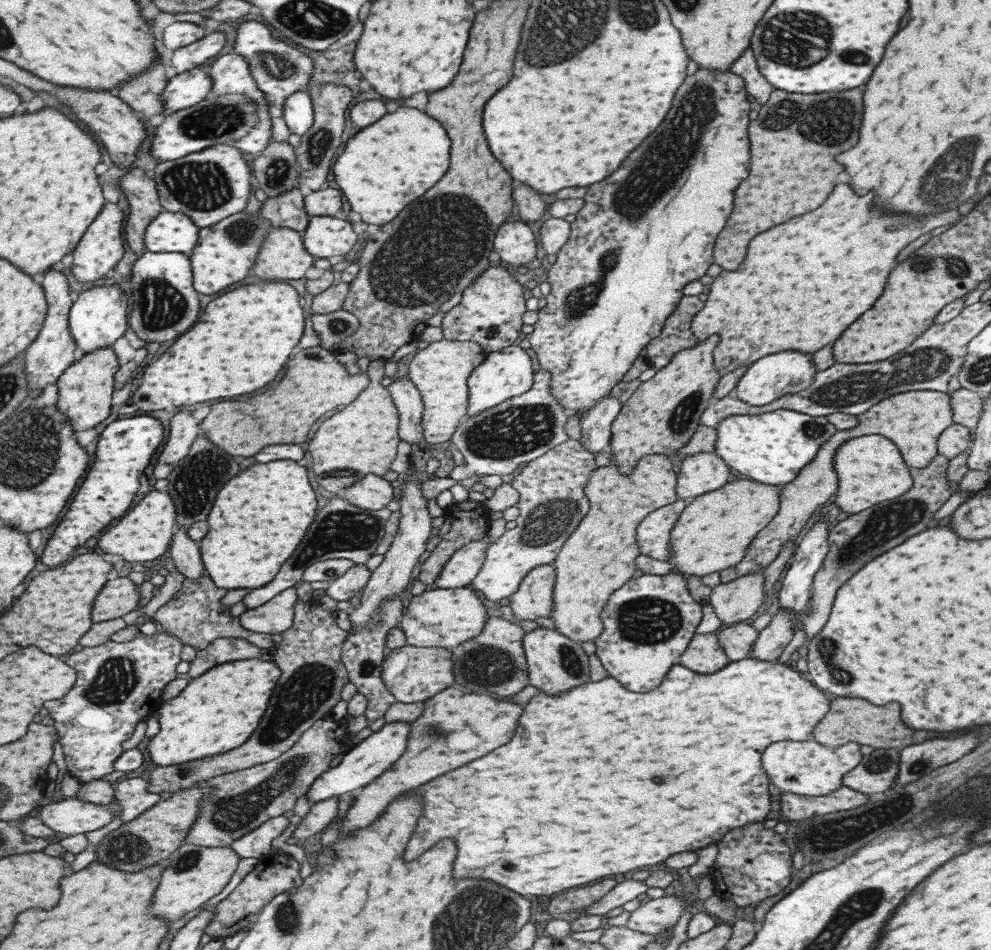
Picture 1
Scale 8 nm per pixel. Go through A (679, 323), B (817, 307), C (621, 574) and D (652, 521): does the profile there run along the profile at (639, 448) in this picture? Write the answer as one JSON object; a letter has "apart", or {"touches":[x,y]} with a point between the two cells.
{"A":{"touches":[674,353]},"B":{"touches":[712,351]},"C":{"touches":[635,462]},"D":"apart"}

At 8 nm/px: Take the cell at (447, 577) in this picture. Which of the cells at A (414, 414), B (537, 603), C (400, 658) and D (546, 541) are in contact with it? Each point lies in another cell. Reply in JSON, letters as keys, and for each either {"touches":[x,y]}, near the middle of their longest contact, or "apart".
{"A":"apart","B":"apart","C":"apart","D":{"touches":[480,565]}}

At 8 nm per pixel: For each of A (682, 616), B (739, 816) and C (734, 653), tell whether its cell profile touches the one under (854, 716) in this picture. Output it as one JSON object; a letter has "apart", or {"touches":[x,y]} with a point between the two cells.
{"A":"apart","B":{"touches":[820,720]},"C":"apart"}

